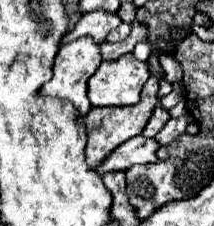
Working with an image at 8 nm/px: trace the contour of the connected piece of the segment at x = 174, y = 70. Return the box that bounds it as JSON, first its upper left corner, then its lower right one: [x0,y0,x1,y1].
[159,54,183,84]

